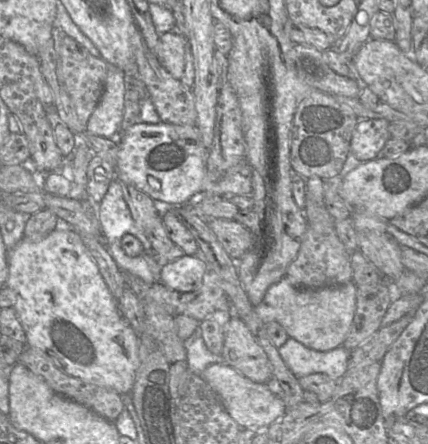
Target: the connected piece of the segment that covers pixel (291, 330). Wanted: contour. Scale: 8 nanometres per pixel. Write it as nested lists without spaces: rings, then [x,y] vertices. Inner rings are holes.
[[[286,276],[271,285],[263,300],[255,307],[259,318],[283,326],[290,338],[316,351],[329,351],[343,345],[353,322],[357,302],[357,286],[353,282],[318,289],[300,288]]]

